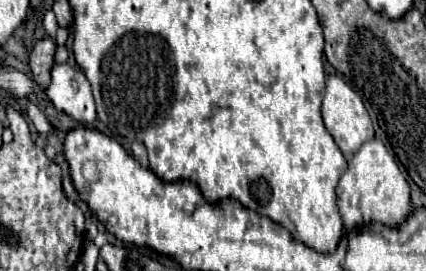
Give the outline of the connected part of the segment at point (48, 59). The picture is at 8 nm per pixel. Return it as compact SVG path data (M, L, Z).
M41 39L35 43L31 57L29 57L33 81L43 89L49 85L49 79L51 79L51 69L55 63L55 51L57 51L57 45L53 39Z

